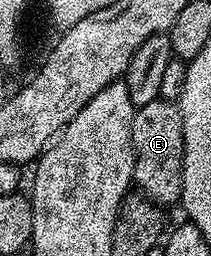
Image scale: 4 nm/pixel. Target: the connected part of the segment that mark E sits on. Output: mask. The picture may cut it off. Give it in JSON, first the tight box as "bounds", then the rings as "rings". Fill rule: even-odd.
{"bounds":[132,99,184,205],"rings":[[[157,99],[139,106],[132,120],[132,150],[135,188],[155,205],[176,205],[182,195],[184,178],[184,128],[179,104]]]}

